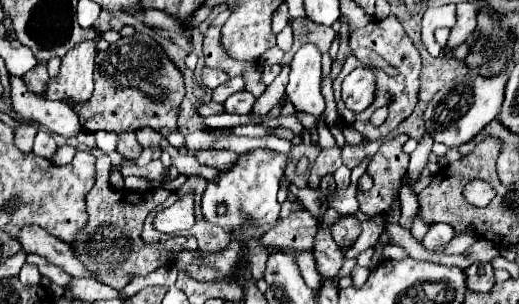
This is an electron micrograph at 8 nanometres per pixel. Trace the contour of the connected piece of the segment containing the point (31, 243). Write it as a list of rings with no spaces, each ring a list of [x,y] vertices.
[[[27,225],[25,229],[21,229],[17,241],[21,243],[25,253],[35,253],[45,257],[53,265],[67,271],[71,277],[91,277],[81,265],[81,261],[73,255],[69,243],[45,233],[45,229],[37,225]]]

